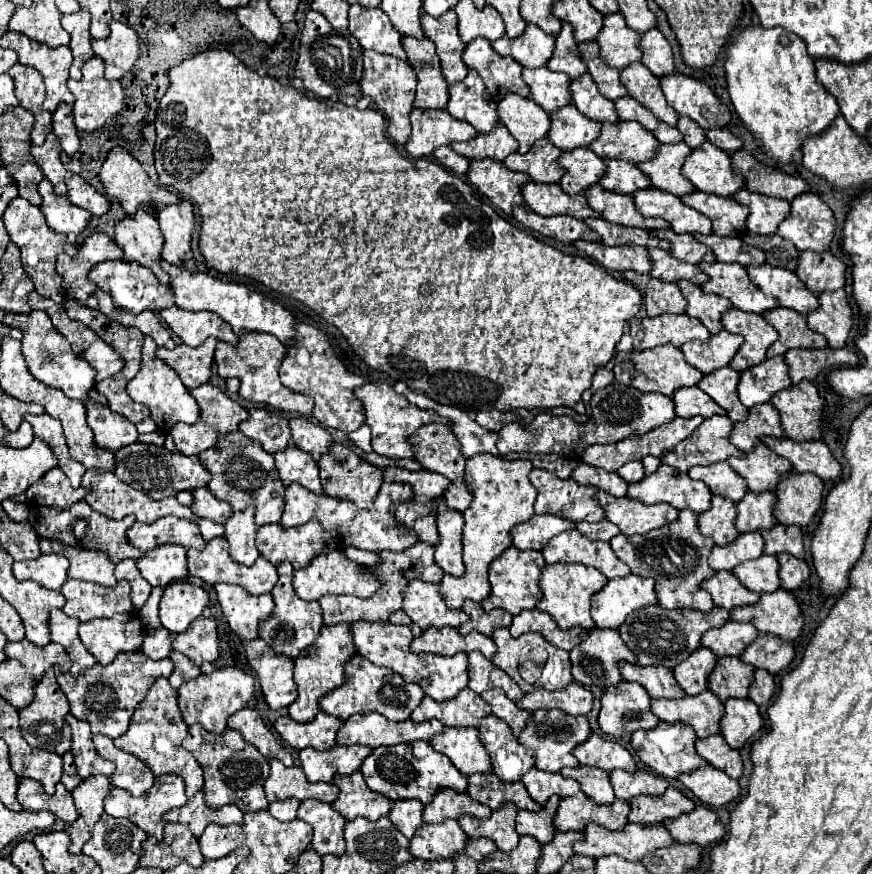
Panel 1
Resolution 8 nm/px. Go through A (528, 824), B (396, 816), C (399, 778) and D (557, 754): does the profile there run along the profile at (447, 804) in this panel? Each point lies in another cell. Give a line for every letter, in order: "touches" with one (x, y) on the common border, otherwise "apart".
A: apart
B: touches (422, 814)
C: touches (443, 789)
D: apart

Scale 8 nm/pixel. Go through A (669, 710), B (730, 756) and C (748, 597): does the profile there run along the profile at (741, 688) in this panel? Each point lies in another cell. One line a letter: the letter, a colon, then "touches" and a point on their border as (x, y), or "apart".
A: touches (716, 695)
B: apart
C: apart

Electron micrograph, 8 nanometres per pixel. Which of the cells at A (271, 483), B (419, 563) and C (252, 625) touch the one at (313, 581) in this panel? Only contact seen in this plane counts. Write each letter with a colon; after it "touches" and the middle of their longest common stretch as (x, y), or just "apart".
A: apart
B: touches (355, 595)
C: apart

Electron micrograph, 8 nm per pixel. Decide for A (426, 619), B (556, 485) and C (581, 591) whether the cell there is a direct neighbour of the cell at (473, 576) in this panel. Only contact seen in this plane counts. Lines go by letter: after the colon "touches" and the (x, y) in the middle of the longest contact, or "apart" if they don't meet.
A: touches (444, 599)
B: touches (535, 490)
C: apart

